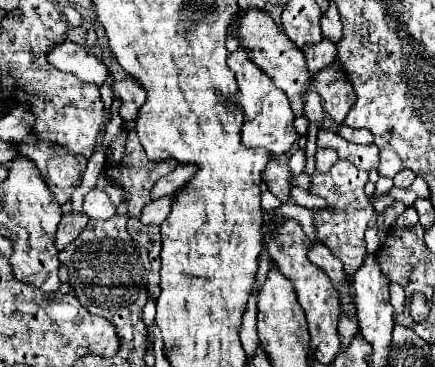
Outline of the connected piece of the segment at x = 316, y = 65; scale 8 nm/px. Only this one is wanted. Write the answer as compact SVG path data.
M323 37L319 43L315 45L305 45L303 47L303 53L305 53L305 59L307 59L307 67L311 69L311 73L323 69L325 65L329 65L335 57L337 57L337 49L335 49L335 43L327 37Z

